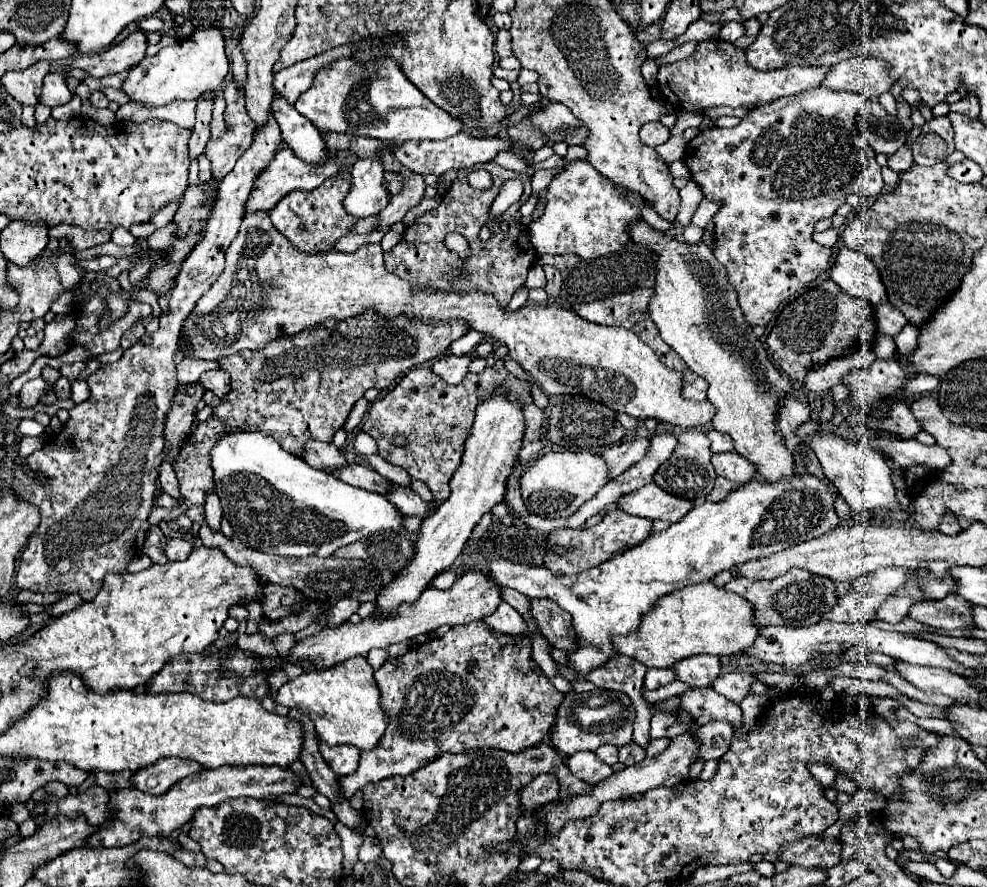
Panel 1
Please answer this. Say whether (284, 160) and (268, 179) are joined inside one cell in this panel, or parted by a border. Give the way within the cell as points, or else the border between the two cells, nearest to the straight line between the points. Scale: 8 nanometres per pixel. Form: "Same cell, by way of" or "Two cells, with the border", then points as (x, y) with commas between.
Same cell, by way of (275, 169)

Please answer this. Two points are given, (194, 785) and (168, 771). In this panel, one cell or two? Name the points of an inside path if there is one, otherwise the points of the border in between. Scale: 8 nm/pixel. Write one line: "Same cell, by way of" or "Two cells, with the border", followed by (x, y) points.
Two cells, with the border (154, 795), (162, 796), (166, 794), (173, 784), (179, 783), (179, 780), (186, 779), (190, 775), (198, 775), (204, 769)

